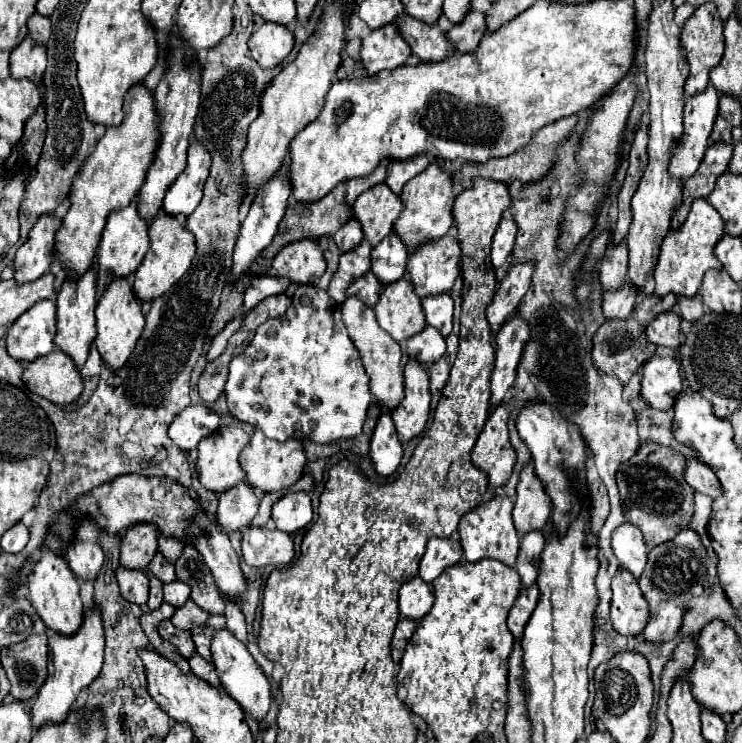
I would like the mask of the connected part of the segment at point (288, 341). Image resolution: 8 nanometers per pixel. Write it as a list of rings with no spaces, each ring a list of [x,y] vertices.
[[[299,285],[287,313],[259,325],[249,347],[229,363],[225,397],[229,413],[235,419],[263,431],[265,437],[279,443],[287,439],[311,439],[313,443],[353,439],[361,433],[373,399],[359,353],[341,321],[341,307],[327,297],[327,291],[315,285]]]

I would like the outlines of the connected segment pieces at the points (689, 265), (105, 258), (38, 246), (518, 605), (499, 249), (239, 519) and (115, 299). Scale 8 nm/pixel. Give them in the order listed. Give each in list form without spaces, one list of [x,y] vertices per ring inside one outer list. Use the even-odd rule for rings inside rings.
[[[695,199],[687,221],[679,229],[673,229],[663,237],[657,265],[653,269],[653,277],[657,283],[655,293],[659,297],[665,297],[667,293],[675,293],[679,297],[693,297],[701,287],[705,271],[721,267],[721,261],[713,255],[713,247],[723,237],[723,233],[725,223],[721,215],[707,203],[707,199]]]
[[[135,201],[129,207],[111,213],[111,217],[107,219],[107,225],[103,229],[99,249],[97,249],[97,287],[99,289],[105,289],[113,279],[129,277],[131,273],[137,271],[137,267],[141,265],[141,261],[149,249],[147,227],[149,227],[149,223],[143,221],[141,217],[137,217],[137,213],[135,213]]]
[[[43,215],[31,229],[27,243],[23,243],[13,259],[15,283],[23,285],[39,279],[49,271],[53,263],[55,233],[61,227],[61,219],[53,215]]]
[[[531,585],[531,587],[521,587],[517,599],[515,599],[515,605],[511,607],[509,611],[509,617],[507,617],[507,623],[509,623],[509,631],[513,633],[513,637],[519,641],[519,637],[523,635],[523,629],[535,609],[539,601],[539,589],[537,585]]]
[[[501,219],[495,235],[493,235],[493,245],[491,245],[491,263],[493,267],[501,267],[507,257],[511,257],[511,249],[515,245],[515,235],[517,235],[517,225],[513,219]]]
[[[241,481],[235,485],[235,489],[229,489],[227,493],[221,493],[219,507],[217,507],[217,521],[227,531],[243,531],[251,525],[253,517],[257,515],[259,499],[255,491]]]
[[[127,279],[123,281],[113,281],[103,295],[99,297],[97,309],[95,309],[95,317],[97,317],[97,337],[95,337],[95,349],[99,351],[103,363],[113,369],[119,371],[125,361],[129,359],[129,355],[133,353],[137,339],[145,327],[145,317],[141,313],[141,303],[137,301],[137,297],[131,293],[131,285],[127,283]]]

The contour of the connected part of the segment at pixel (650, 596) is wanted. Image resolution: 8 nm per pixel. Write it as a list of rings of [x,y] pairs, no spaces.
[[[687,527],[681,529],[673,541],[651,549],[649,561],[639,577],[639,587],[649,603],[649,621],[641,633],[645,641],[663,643],[671,641],[679,633],[685,613],[683,603],[703,593],[705,575],[707,575],[707,553],[703,549],[703,543],[699,541],[699,535],[691,533],[691,529]]]

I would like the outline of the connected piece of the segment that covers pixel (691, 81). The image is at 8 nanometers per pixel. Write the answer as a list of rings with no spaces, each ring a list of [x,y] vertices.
[[[703,3],[695,9],[695,13],[685,21],[681,31],[681,47],[687,51],[691,75],[685,81],[685,95],[695,95],[709,85],[709,71],[719,65],[723,55],[723,21],[719,19],[717,7],[713,3]]]

